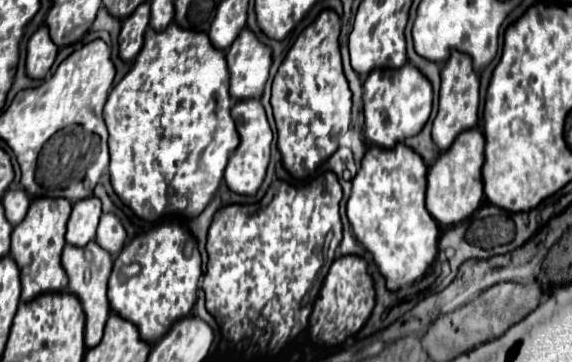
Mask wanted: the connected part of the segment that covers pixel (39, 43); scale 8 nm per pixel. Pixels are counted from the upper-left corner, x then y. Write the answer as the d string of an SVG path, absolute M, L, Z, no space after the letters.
M40 26L28 42L28 58L26 58L26 72L30 78L44 78L58 54L58 46L52 42L48 34L48 26Z

